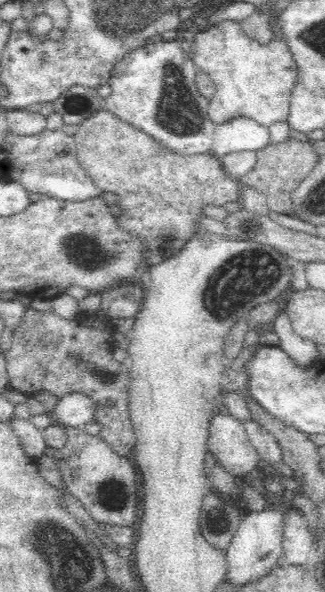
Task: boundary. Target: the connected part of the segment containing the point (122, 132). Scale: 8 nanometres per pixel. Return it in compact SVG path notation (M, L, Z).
M100 108L82 120L74 132L74 140L78 146L76 158L84 172L100 188L120 196L124 214L118 216L118 222L122 230L144 238L148 244L144 260L152 266L182 250L190 236L194 236L194 230L200 230L194 218L200 216L202 204L224 206L226 202L240 202L238 180L230 178L222 162L212 154L170 154L146 134L120 122L108 108Z

